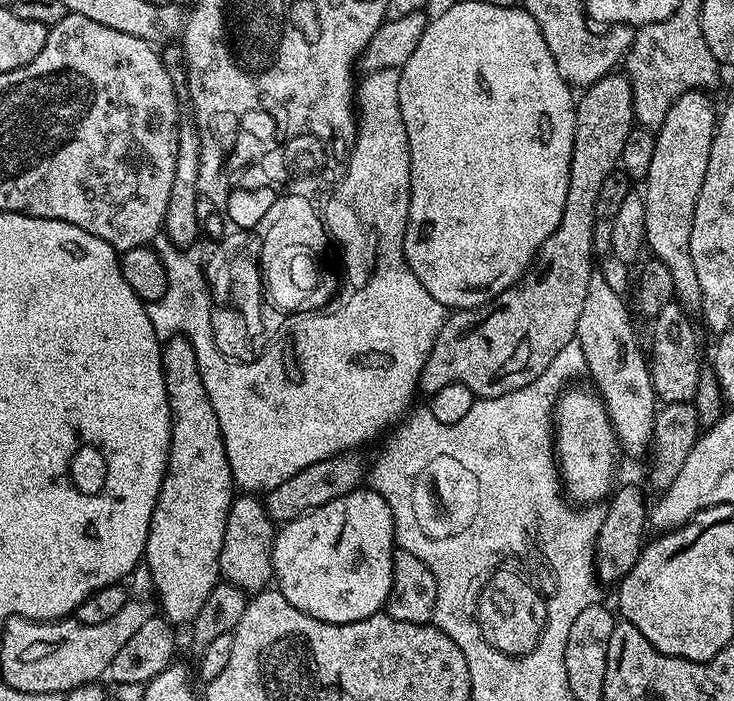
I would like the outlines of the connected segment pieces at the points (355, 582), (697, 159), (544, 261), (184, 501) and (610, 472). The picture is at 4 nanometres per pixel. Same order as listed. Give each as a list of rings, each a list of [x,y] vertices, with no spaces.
[[[357,490],[318,506],[310,514],[283,525],[272,547],[272,575],[275,587],[302,614],[331,624],[358,622],[377,615],[387,605],[392,585],[392,554],[396,531],[390,506],[377,492]]]
[[[697,90],[682,94],[670,106],[666,118],[655,129],[654,158],[650,162],[648,178],[642,188],[644,205],[646,206],[646,238],[647,251],[655,259],[661,260],[670,270],[670,279],[674,281],[673,293],[681,308],[689,314],[700,312],[702,290],[698,286],[698,274],[694,271],[694,262],[690,258],[690,230],[694,230],[694,206],[698,206],[698,190],[702,190],[702,182],[706,182],[706,162],[710,162],[710,146],[716,133],[718,108],[712,105],[707,91]]]
[[[613,70],[579,93],[574,118],[570,182],[566,186],[566,206],[562,206],[562,218],[554,234],[550,234],[550,238],[542,242],[532,259],[532,267],[515,284],[487,304],[453,311],[445,319],[420,375],[418,388],[421,393],[431,394],[451,383],[468,386],[476,398],[501,396],[522,390],[522,386],[530,386],[530,382],[534,382],[538,374],[542,374],[546,366],[554,362],[558,350],[562,350],[566,342],[576,339],[578,317],[586,302],[586,286],[590,284],[590,276],[594,271],[598,198],[606,178],[617,171],[622,158],[622,146],[626,146],[626,138],[630,138],[635,119],[632,87],[623,71]]]
[[[169,336],[163,341],[160,361],[164,367],[168,405],[172,411],[172,439],[168,445],[168,470],[164,474],[154,514],[150,518],[142,560],[150,568],[150,581],[159,611],[172,625],[181,626],[195,618],[210,590],[214,590],[221,579],[222,538],[234,499],[234,485],[222,430],[218,426],[218,414],[214,414],[214,406],[210,406],[210,394],[206,394],[206,386],[202,386],[202,374],[198,370],[194,346],[185,336]]]
[[[575,388],[565,391],[554,409],[554,447],[563,491],[577,505],[592,506],[613,491],[618,441],[599,395]]]

